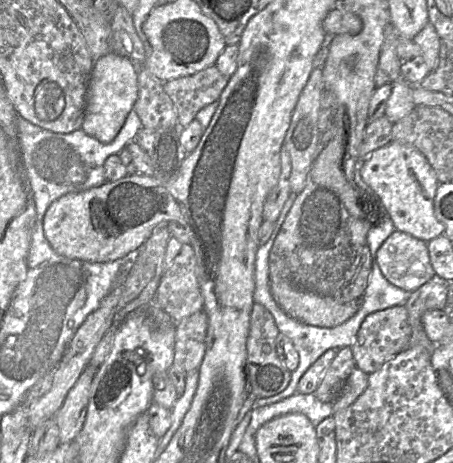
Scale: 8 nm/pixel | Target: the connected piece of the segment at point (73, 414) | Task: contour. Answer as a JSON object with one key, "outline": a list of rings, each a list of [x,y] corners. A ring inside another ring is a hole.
{"outline":[[[88,365],[83,370],[56,413],[55,420],[60,431],[60,443],[75,441],[81,431],[87,415],[91,383],[97,369]]]}

